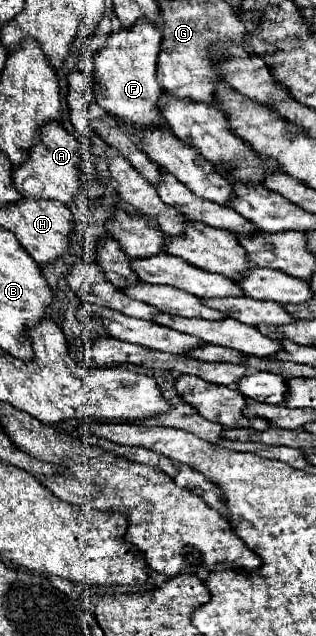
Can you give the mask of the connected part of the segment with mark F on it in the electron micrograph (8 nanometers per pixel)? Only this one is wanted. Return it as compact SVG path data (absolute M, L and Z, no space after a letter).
M137 23L129 31L113 33L105 47L95 55L95 99L125 125L135 127L159 127L161 109L159 99L163 95L157 79L157 57L161 51L161 29L153 23Z

